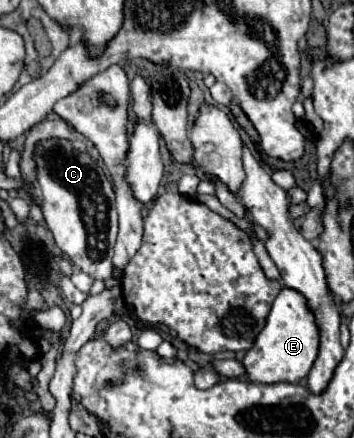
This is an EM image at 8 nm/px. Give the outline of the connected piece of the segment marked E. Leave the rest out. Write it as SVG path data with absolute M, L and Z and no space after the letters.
M283 286L271 306L265 328L259 332L253 348L245 354L243 364L247 368L247 376L251 378L251 382L295 384L309 374L317 358L317 352L319 352L319 326L315 322L315 312L309 308L307 298L301 292Z

